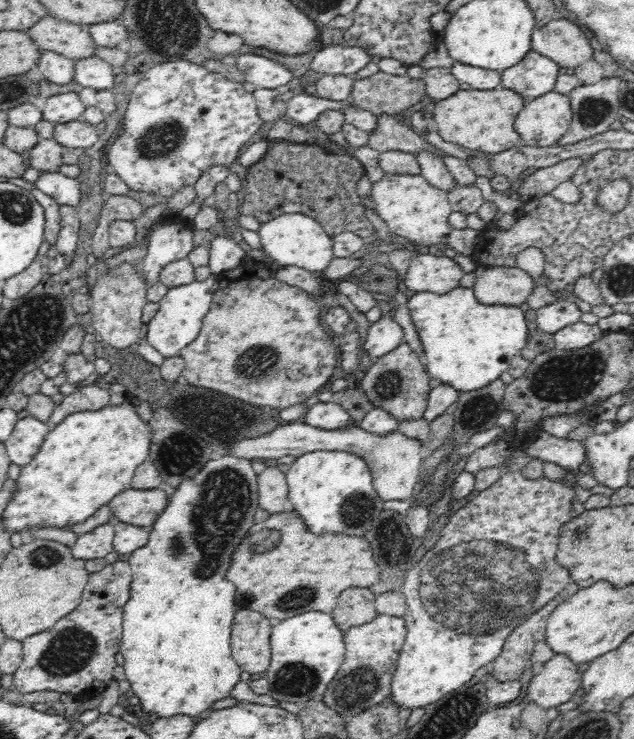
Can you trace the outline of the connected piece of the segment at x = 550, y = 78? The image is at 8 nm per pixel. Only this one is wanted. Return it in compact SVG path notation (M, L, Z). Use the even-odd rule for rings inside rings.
M530 51L518 64L500 72L502 88L514 91L522 98L538 98L554 91L558 68L557 62Z

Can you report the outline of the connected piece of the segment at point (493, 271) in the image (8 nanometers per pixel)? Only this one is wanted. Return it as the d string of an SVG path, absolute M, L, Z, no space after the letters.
M478 266L472 286L478 303L520 306L534 290L534 281L526 271L516 267Z

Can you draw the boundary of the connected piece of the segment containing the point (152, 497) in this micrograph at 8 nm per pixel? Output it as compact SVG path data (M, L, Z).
M128 489L117 494L110 502L114 520L139 527L153 526L168 506L164 489Z

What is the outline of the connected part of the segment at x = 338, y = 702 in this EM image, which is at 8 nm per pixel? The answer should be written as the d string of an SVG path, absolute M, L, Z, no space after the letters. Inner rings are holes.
M377 614L374 620L344 633L345 658L322 696L324 704L349 720L390 695L390 684L407 633L404 617Z

